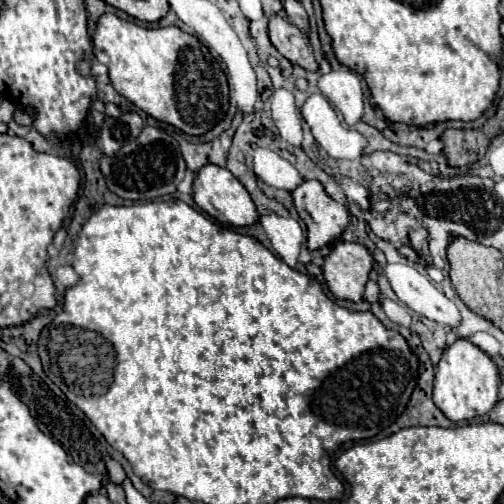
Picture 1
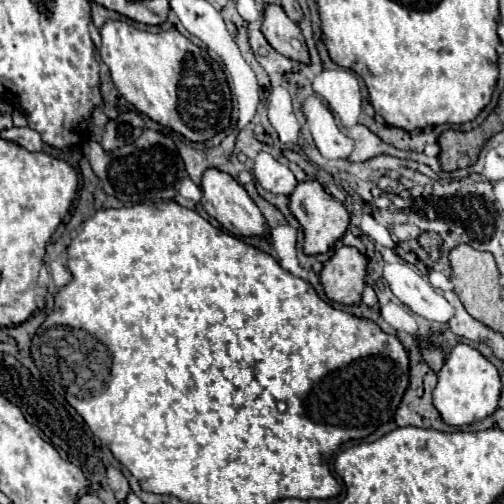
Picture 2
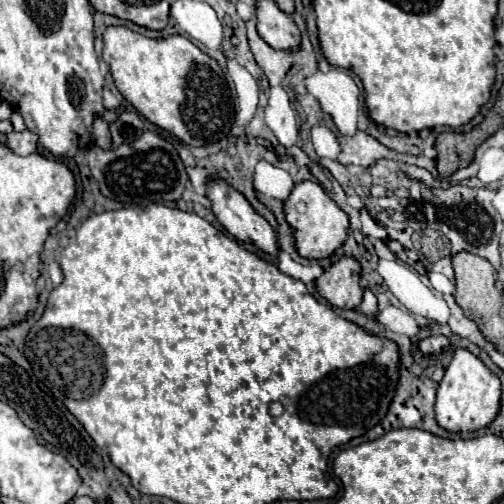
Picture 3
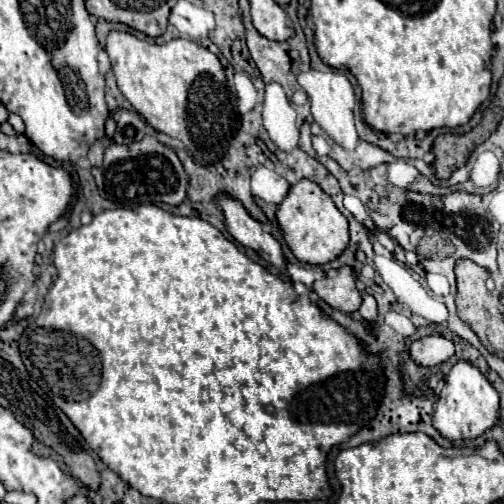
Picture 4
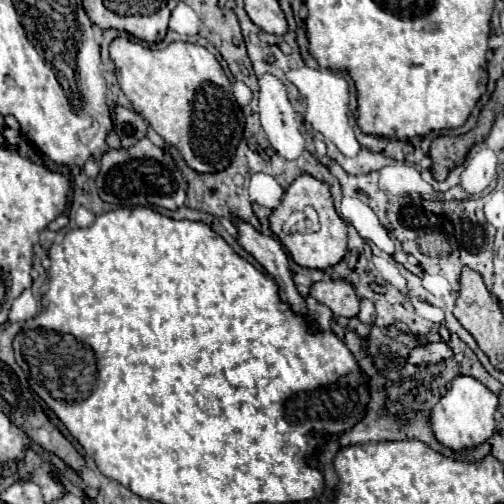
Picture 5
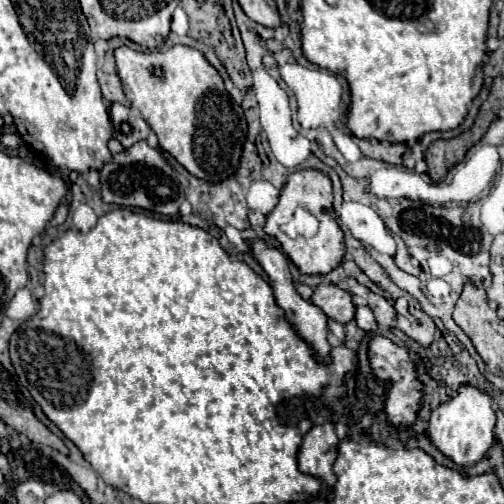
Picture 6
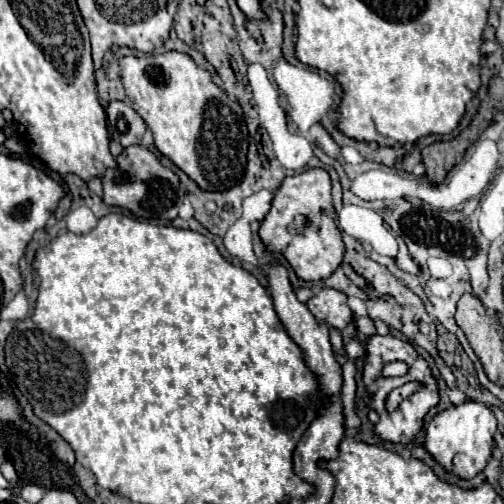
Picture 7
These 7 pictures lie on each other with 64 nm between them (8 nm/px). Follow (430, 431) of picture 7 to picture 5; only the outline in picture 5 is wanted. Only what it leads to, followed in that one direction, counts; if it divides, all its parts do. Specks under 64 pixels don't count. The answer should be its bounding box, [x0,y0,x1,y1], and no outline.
[430,376,498,452]

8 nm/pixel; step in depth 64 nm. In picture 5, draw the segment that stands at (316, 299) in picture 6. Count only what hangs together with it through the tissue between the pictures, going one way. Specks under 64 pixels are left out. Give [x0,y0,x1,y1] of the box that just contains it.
[310,280,360,318]

